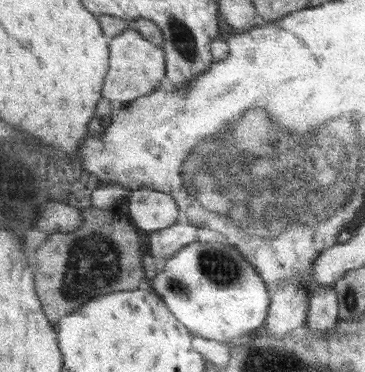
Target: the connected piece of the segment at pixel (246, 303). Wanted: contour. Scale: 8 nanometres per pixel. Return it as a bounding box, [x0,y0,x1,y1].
[148,239,272,343]

